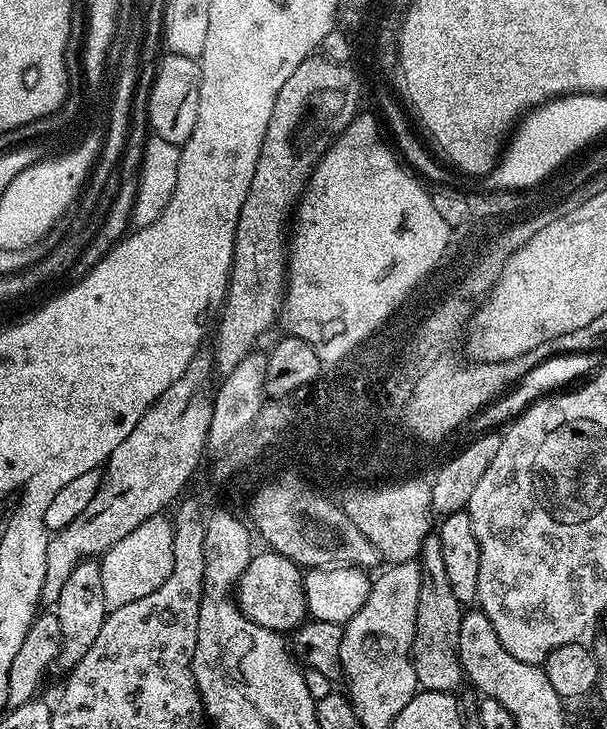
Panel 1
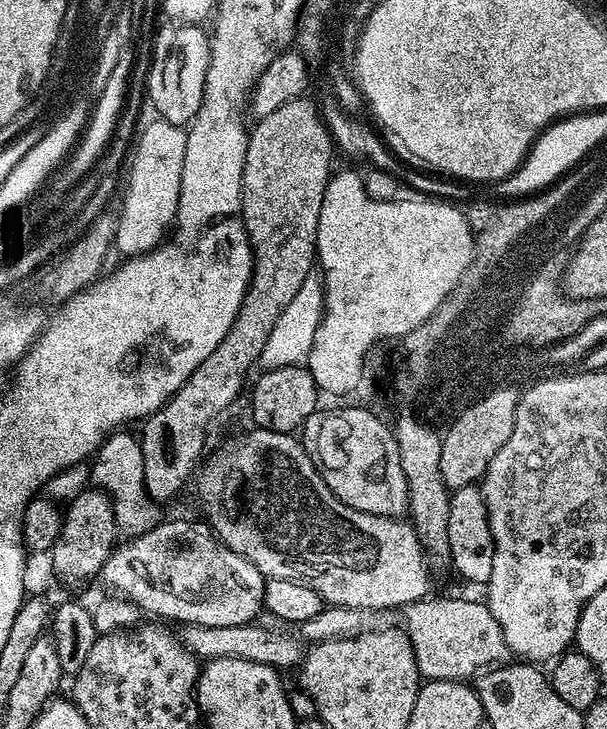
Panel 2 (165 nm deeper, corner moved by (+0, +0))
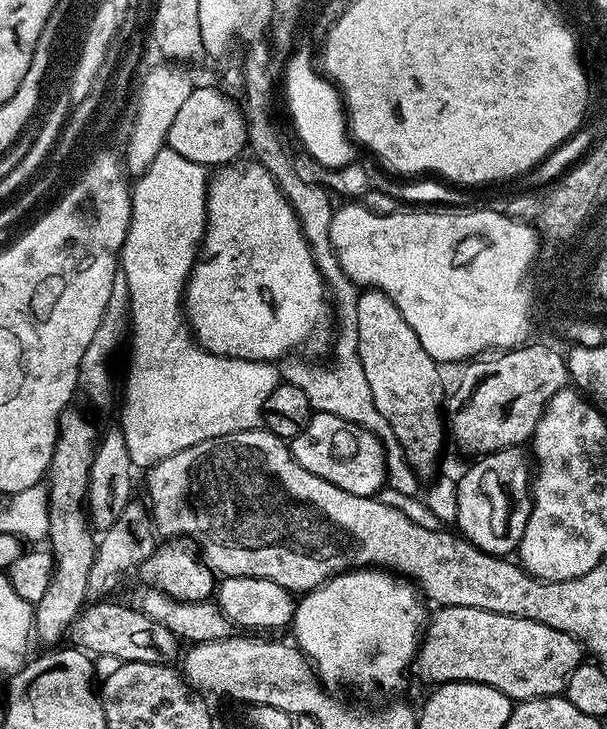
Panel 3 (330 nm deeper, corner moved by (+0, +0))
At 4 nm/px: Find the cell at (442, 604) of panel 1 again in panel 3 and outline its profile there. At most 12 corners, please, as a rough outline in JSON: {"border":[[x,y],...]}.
{"border":[[385,292],[358,298],[358,358],[417,477],[446,440],[441,365]]}

